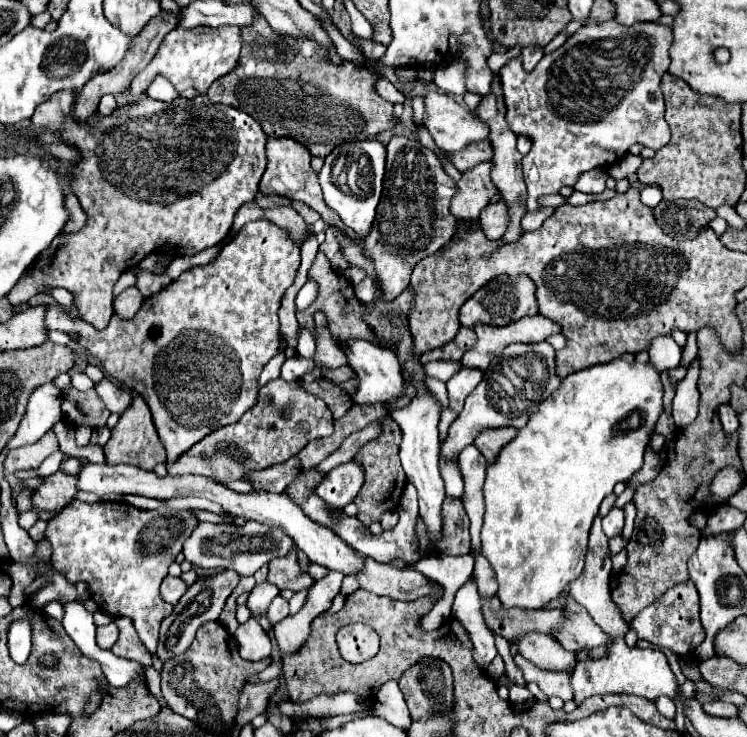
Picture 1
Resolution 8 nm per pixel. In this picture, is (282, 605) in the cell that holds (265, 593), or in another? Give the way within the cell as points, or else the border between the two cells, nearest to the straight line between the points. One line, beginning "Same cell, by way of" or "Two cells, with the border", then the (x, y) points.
Two cells, with the border (273, 625), (265, 617), (265, 613), (272, 600), (280, 595)

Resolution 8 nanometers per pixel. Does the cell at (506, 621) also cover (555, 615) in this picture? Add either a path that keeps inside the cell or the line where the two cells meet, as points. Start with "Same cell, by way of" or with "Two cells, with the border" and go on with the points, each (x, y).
Same cell, by way of (530, 618)

